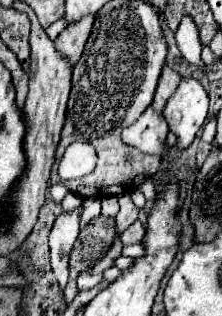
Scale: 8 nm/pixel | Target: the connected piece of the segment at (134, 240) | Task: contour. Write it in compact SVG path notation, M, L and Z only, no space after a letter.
M137 220L121 234L120 240L123 246L137 244L142 241L145 233L145 227L139 220Z

